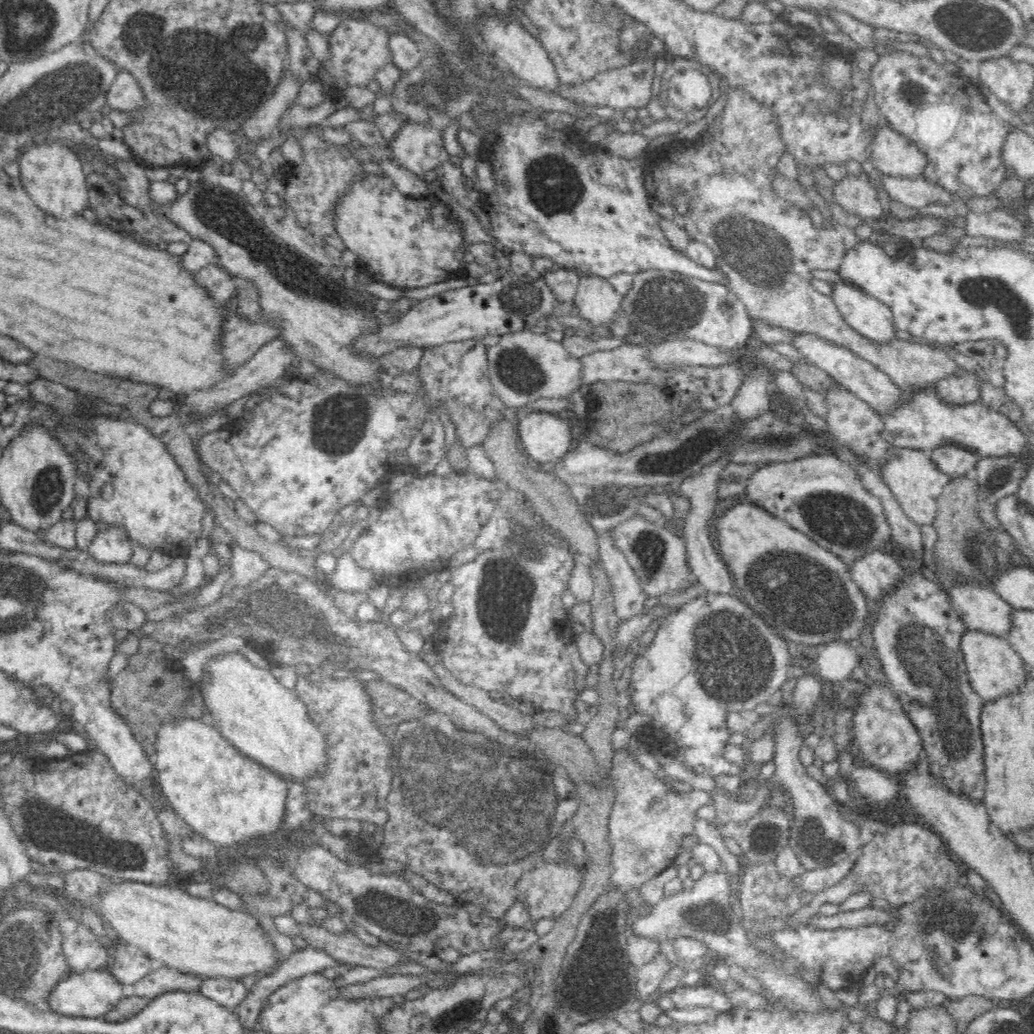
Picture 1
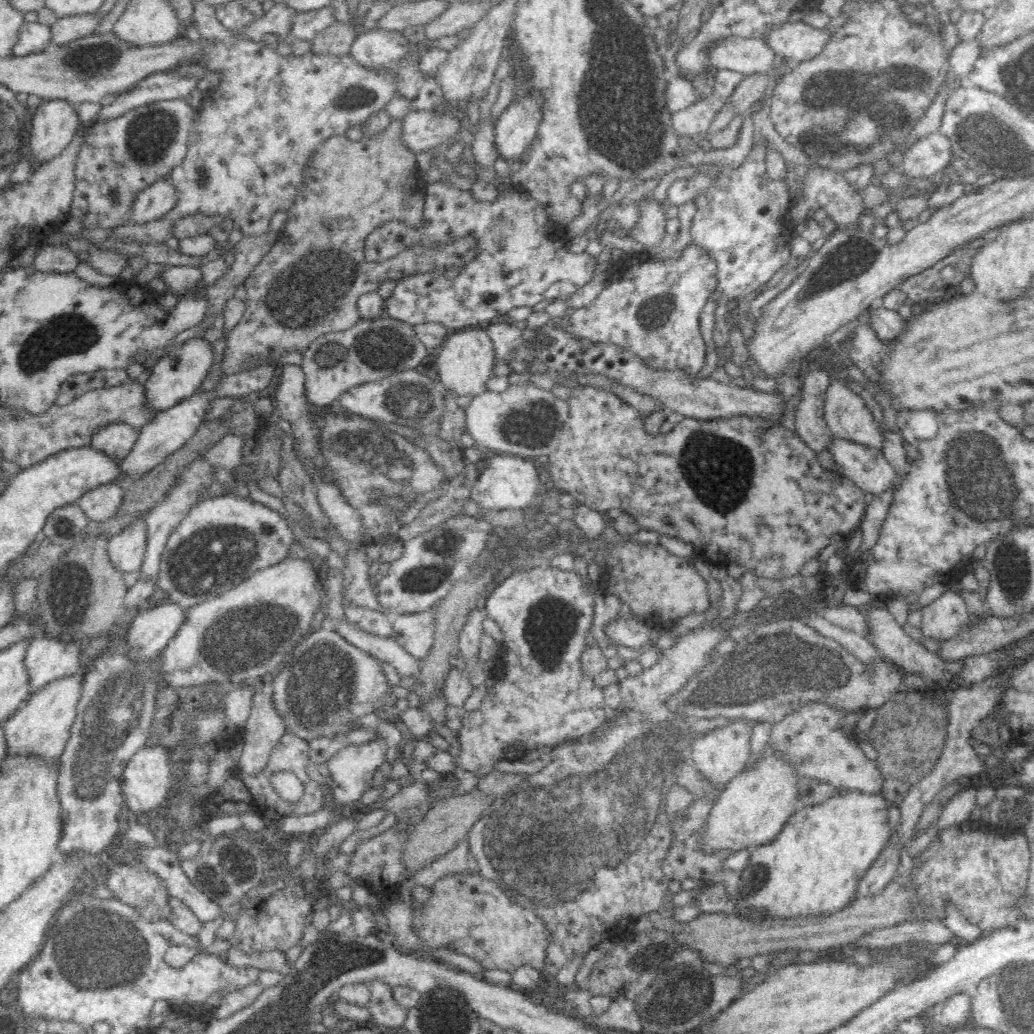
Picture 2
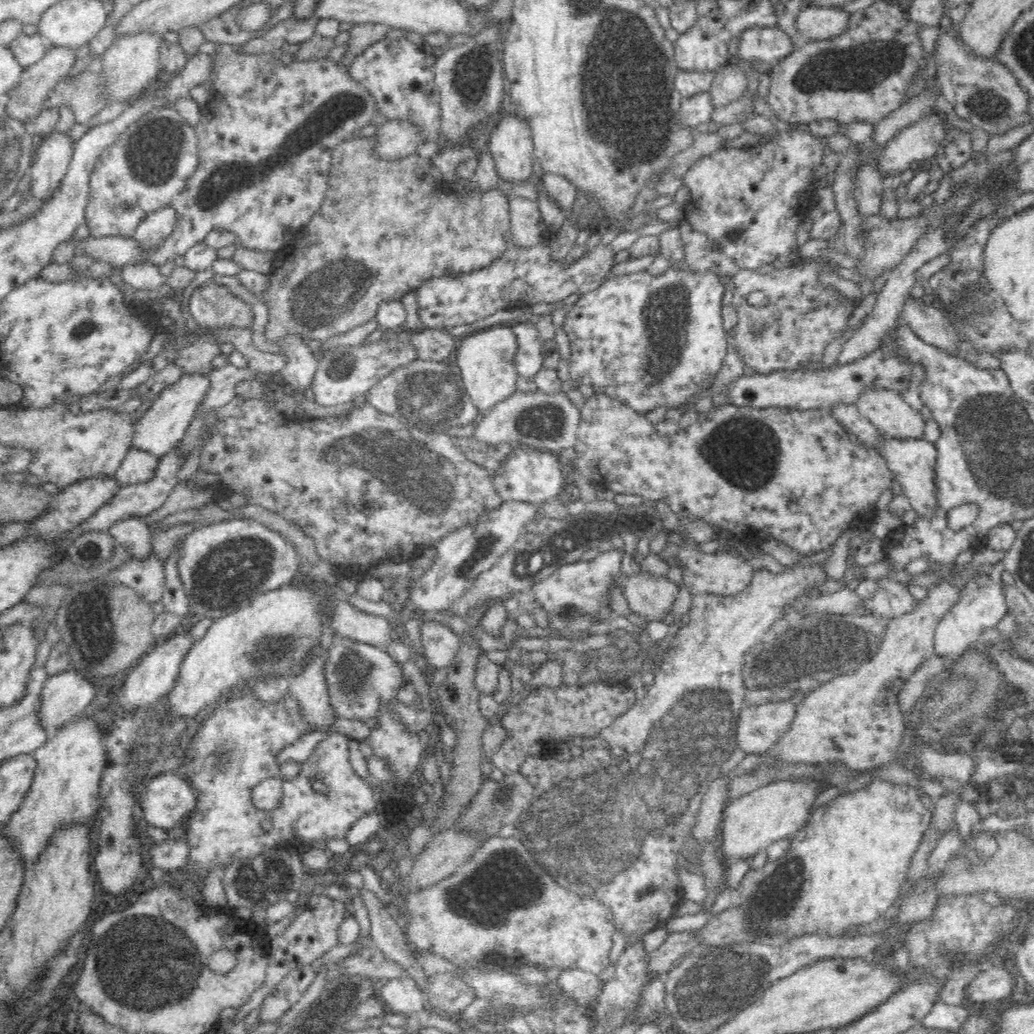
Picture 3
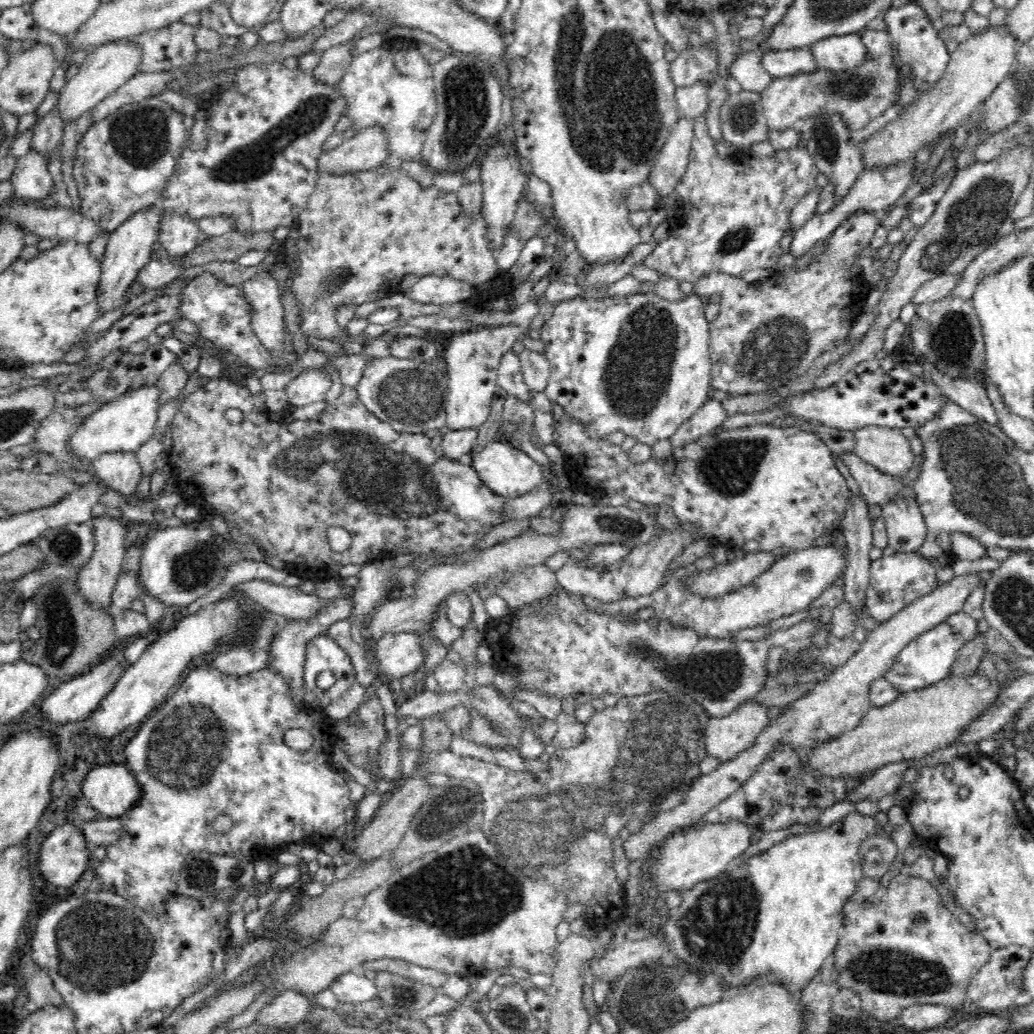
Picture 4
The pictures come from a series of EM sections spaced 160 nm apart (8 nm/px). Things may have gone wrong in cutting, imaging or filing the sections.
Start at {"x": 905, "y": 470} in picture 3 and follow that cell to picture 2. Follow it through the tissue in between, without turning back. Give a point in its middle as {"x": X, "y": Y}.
{"x": 866, "y": 466}

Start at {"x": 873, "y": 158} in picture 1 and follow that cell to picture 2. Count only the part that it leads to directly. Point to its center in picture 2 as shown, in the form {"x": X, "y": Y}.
{"x": 156, "y": 202}

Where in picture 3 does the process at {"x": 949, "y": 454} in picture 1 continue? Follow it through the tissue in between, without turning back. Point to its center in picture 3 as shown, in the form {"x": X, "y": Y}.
{"x": 133, "y": 533}

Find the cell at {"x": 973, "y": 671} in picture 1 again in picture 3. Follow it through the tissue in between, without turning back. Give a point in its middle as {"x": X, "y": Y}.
{"x": 66, "y": 788}

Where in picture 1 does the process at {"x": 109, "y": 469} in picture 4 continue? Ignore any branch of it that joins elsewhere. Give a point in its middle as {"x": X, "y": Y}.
{"x": 963, "y": 388}

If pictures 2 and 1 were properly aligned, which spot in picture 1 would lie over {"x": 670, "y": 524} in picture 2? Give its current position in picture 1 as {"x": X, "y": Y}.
{"x": 386, "y": 474}

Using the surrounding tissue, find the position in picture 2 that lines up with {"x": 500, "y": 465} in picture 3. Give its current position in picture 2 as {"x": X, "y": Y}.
{"x": 477, "y": 468}

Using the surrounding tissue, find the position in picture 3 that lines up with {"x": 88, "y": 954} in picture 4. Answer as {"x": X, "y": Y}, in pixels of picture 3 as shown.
{"x": 135, "y": 969}

